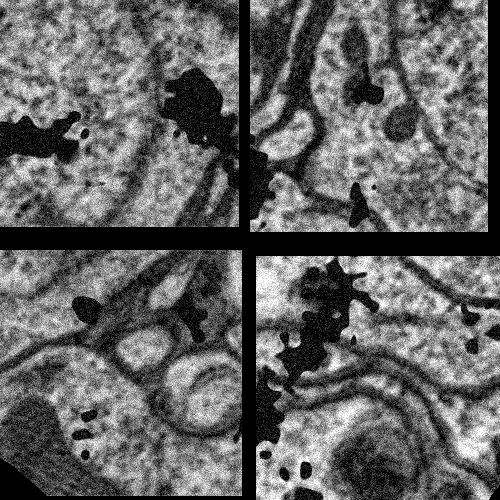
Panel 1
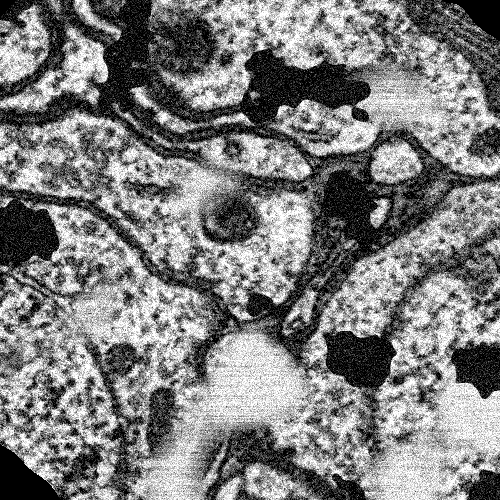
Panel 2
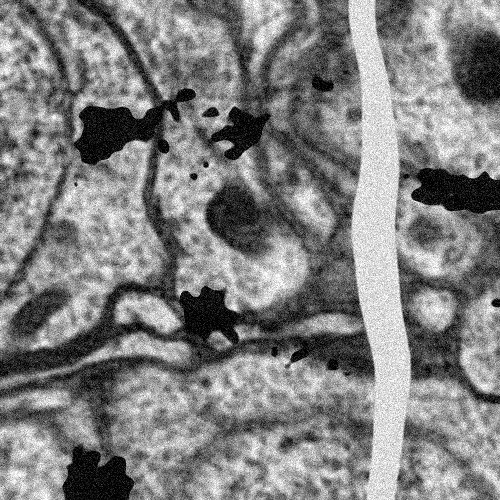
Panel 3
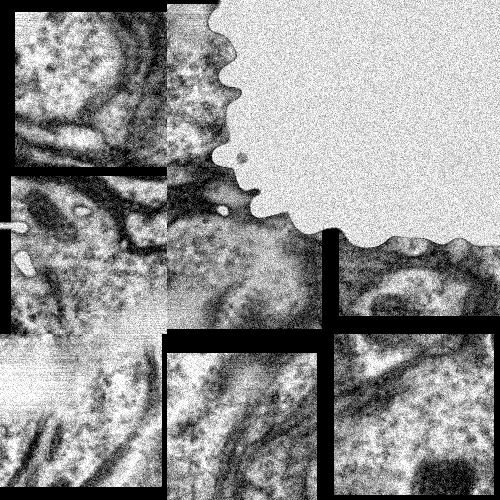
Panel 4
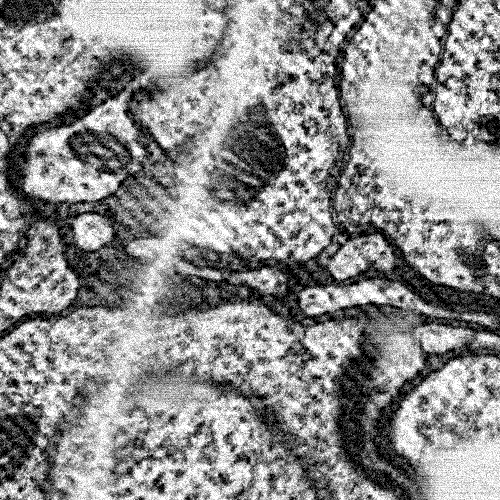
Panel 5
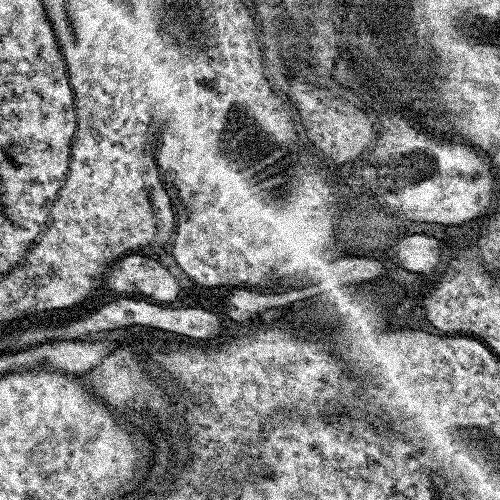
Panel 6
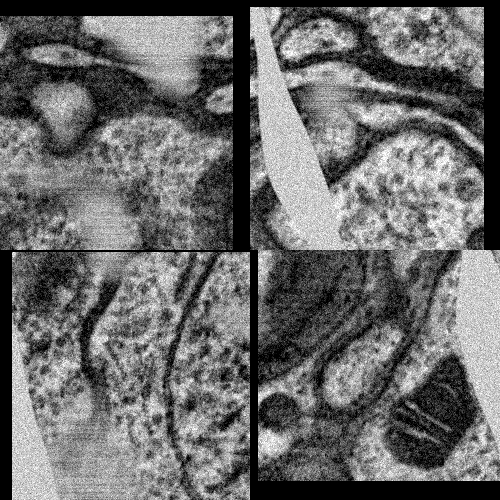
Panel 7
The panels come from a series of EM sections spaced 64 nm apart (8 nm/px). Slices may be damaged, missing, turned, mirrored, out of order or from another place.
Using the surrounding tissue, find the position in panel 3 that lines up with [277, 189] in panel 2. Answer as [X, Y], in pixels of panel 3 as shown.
[289, 238]

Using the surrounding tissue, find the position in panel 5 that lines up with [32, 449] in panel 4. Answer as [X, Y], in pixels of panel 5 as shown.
[456, 5]

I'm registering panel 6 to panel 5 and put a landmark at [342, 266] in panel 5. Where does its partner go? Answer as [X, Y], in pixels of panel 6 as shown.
[166, 288]

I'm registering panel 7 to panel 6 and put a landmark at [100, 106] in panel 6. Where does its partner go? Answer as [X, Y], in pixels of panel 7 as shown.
[147, 361]

